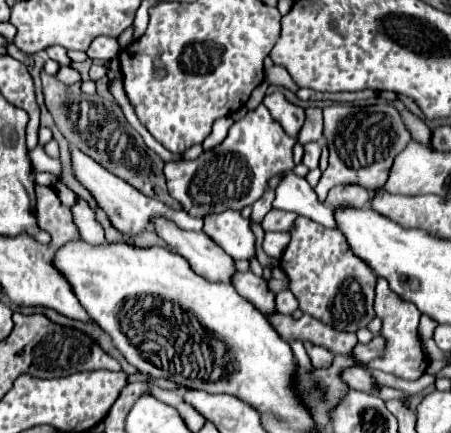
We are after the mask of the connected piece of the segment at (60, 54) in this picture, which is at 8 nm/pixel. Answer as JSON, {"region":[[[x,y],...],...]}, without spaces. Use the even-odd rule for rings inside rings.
{"region":[[[52,45],[52,47],[46,47],[46,51],[44,51],[50,59],[54,59],[54,61],[58,61],[60,65],[70,65],[70,57],[66,55],[66,49],[64,47],[58,47],[58,45]]]}

